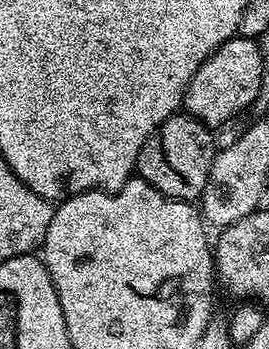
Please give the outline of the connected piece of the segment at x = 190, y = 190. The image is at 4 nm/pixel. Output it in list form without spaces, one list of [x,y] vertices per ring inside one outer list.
[[[185,113],[165,119],[140,149],[137,178],[173,199],[201,200],[204,185],[208,185],[208,173],[212,173],[212,161],[216,154],[214,135],[215,132],[211,128],[205,127],[200,120]]]

